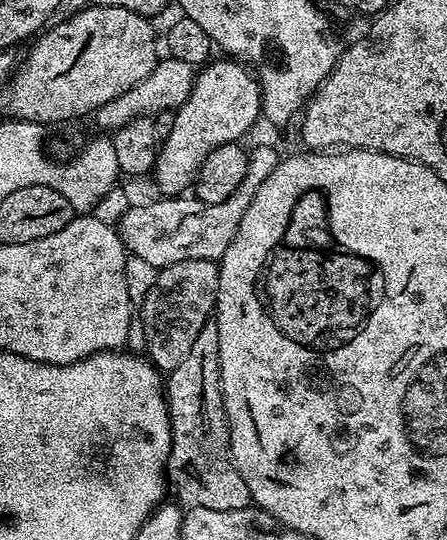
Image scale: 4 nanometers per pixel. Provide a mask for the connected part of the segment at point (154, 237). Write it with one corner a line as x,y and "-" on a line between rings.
259,144
250,149
245,178
223,202
205,203
194,196
182,196
158,198
145,206
130,205
119,221
124,247
130,255
147,261
157,269
168,268
181,261
222,259
236,236
249,203
256,196
261,183
273,174
280,159
280,152
273,146

